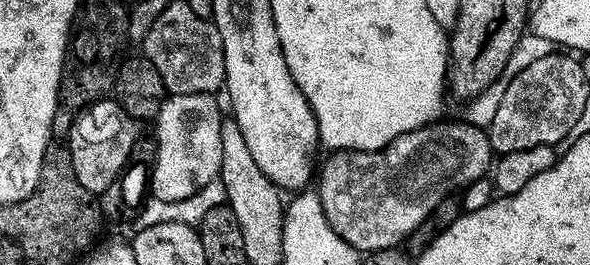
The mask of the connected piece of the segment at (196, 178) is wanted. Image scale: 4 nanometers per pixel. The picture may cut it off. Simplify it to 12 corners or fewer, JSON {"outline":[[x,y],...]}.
{"outline":[[213,93],[167,96],[148,193],[201,194],[222,168]]}

